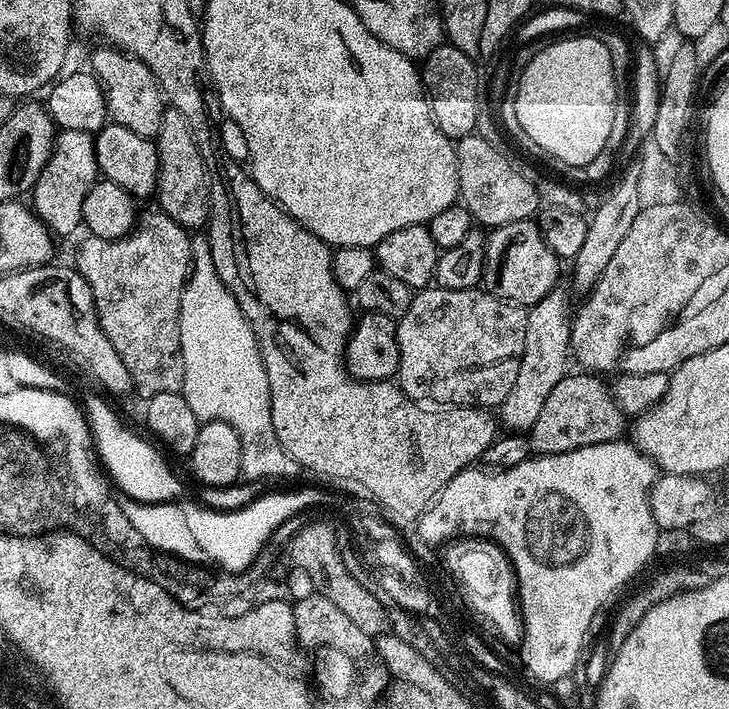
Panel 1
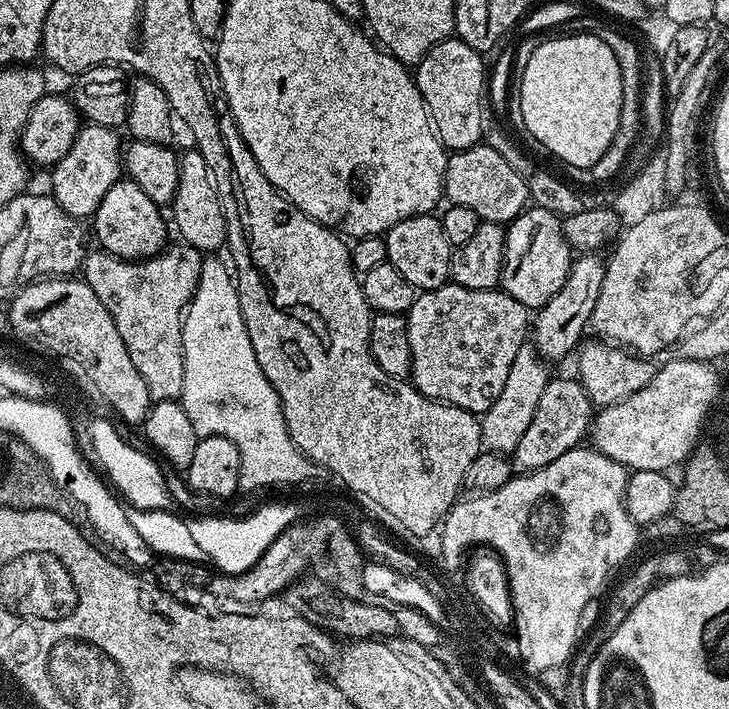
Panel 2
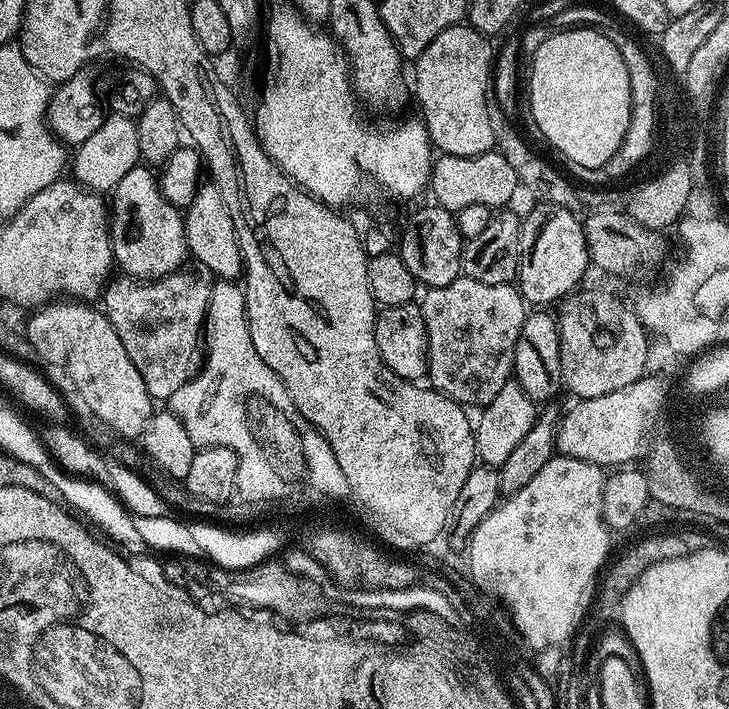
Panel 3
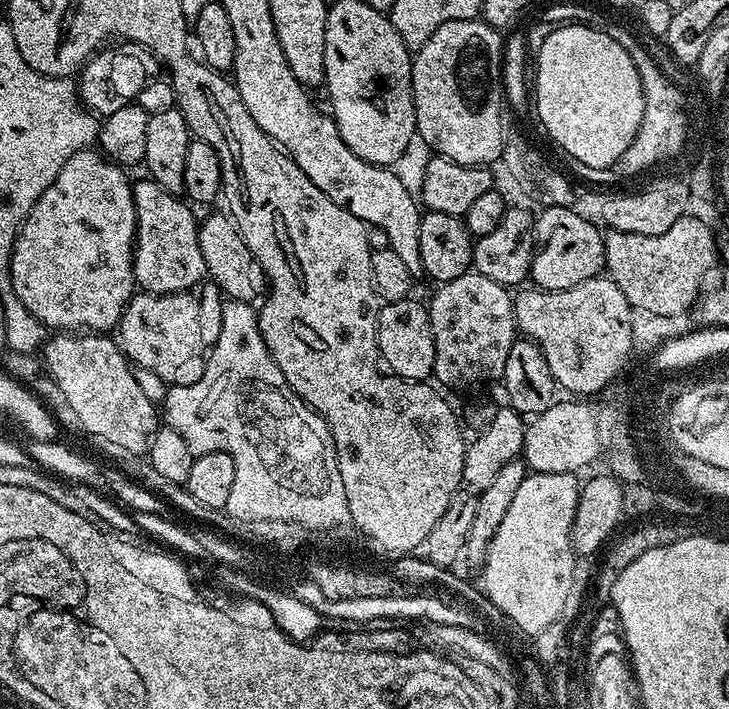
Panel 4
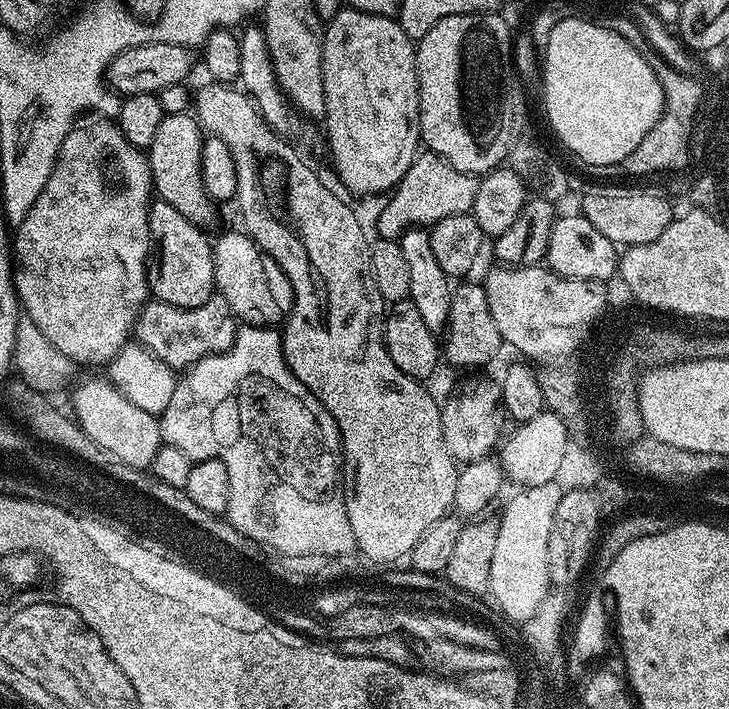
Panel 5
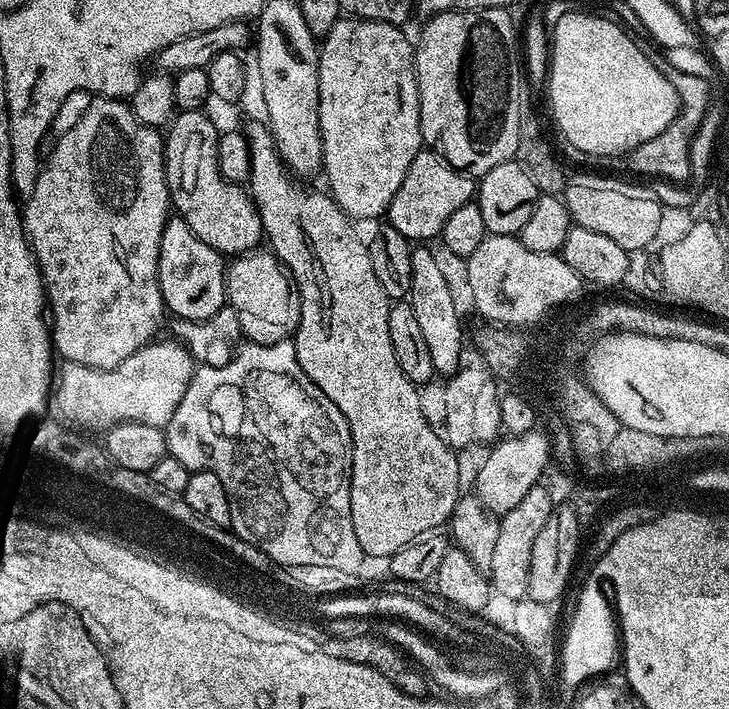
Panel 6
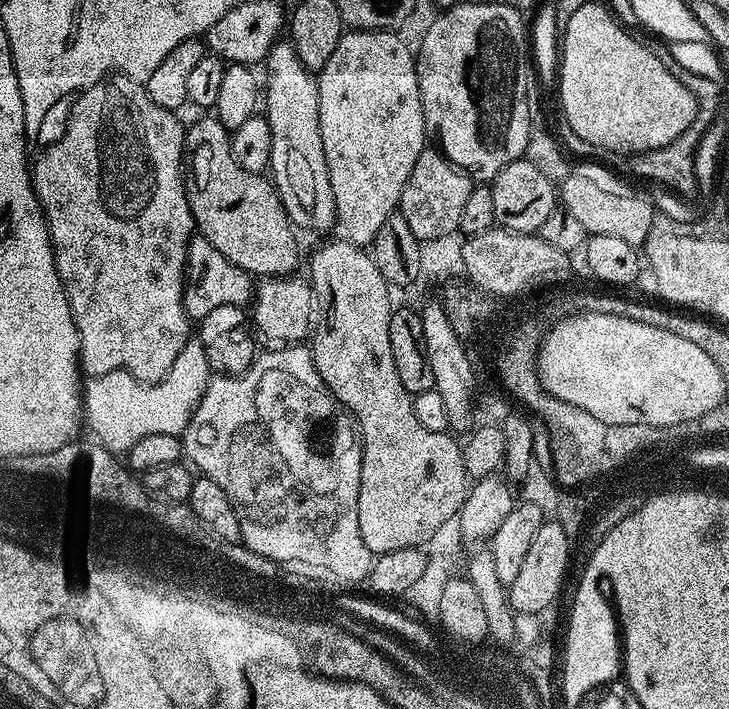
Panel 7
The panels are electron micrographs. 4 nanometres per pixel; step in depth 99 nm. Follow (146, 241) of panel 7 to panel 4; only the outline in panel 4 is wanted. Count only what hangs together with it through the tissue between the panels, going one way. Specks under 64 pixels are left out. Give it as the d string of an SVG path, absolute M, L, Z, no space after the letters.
M91 147L84 148L74 154L66 162L66 166L62 166L62 170L58 170L58 178L54 178L54 182L50 182L50 186L46 186L42 198L38 198L34 210L30 210L26 222L20 227L20 232L17 234L16 241L12 247L12 257L10 259L10 265L12 265L10 290L14 294L18 294L18 298L22 298L22 303L26 306L26 310L30 310L30 314L40 320L48 330L59 330L64 334L80 334L85 330L92 334L108 334L119 325L121 318L124 317L124 307L134 295L132 250L136 239L136 211L134 210L134 194L132 193L133 181L128 180L127 174L124 172L127 171L121 165L113 164L107 156L99 151L93 150Z

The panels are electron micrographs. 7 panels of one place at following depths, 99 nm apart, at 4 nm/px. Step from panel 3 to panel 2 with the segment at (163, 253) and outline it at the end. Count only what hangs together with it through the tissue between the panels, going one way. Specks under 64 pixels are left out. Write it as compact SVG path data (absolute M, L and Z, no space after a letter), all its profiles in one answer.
M122 178L106 190L106 198L98 202L98 210L90 218L90 228L96 231L96 240L101 249L123 260L146 260L164 251L170 236L170 228L161 205L150 202L144 191L133 180Z

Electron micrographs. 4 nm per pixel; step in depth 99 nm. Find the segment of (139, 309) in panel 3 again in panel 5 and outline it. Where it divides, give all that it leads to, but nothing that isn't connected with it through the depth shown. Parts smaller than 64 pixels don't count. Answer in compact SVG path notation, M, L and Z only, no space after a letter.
M219 298L203 304L201 308L175 308L156 300L145 304L140 312L134 336L152 355L173 370L184 370L189 367L190 361L215 356L217 352L227 352L234 342L237 327L238 321L230 306L226 306L226 302Z

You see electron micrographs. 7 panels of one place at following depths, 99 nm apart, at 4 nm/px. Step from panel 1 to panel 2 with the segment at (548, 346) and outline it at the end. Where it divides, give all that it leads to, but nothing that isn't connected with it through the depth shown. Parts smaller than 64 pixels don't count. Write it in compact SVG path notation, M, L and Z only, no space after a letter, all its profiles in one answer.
M525 342L522 350L514 357L514 366L510 366L510 374L506 377L506 386L502 386L502 394L494 398L494 402L479 417L480 442L487 451L497 454L510 454L518 446L522 434L530 427L534 418L534 410L538 410L538 398L542 398L542 390L546 390L550 373L549 365L538 355L531 343Z

